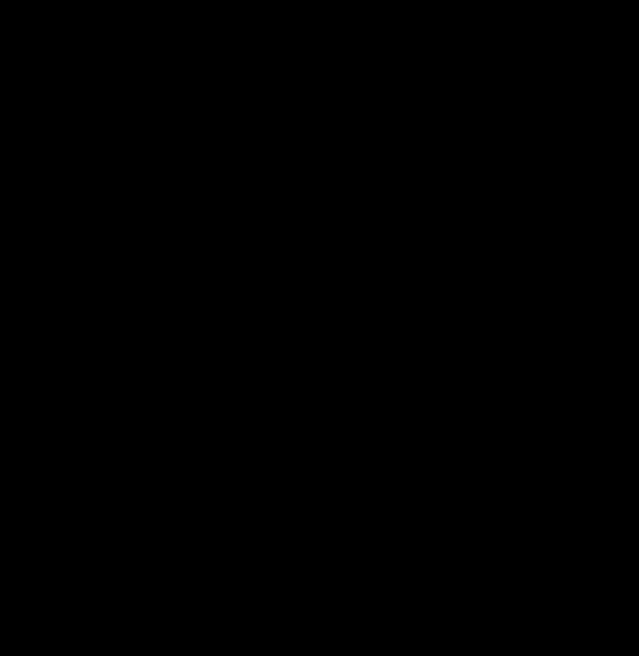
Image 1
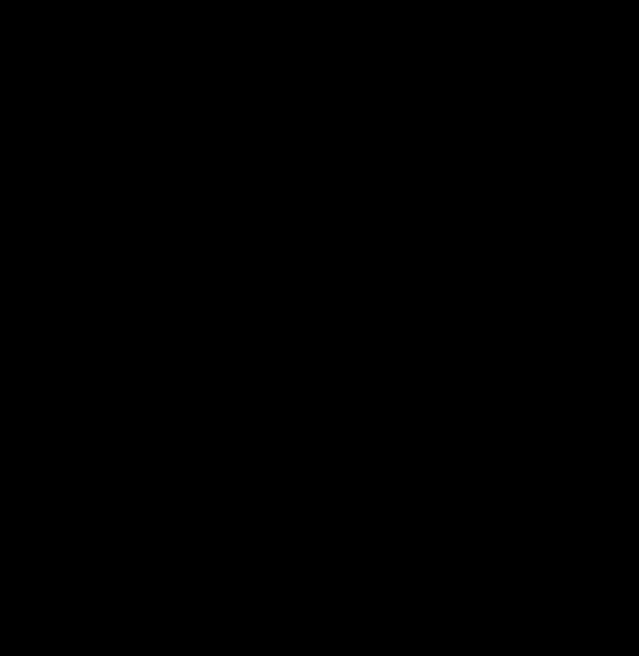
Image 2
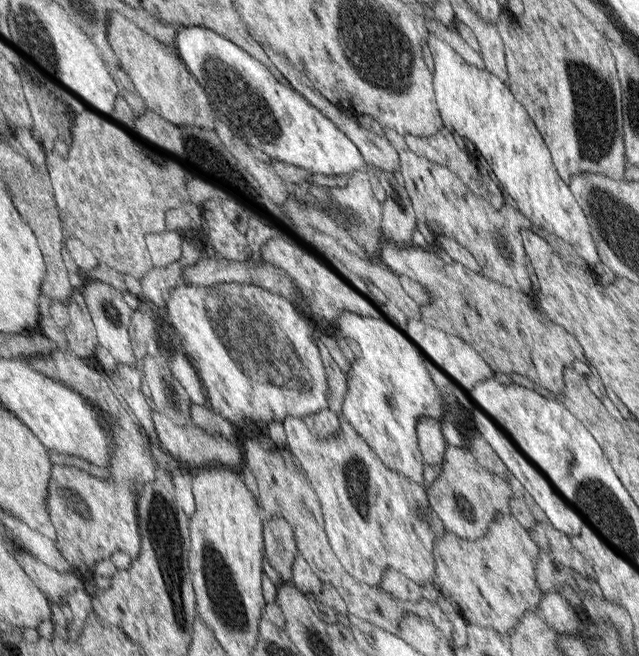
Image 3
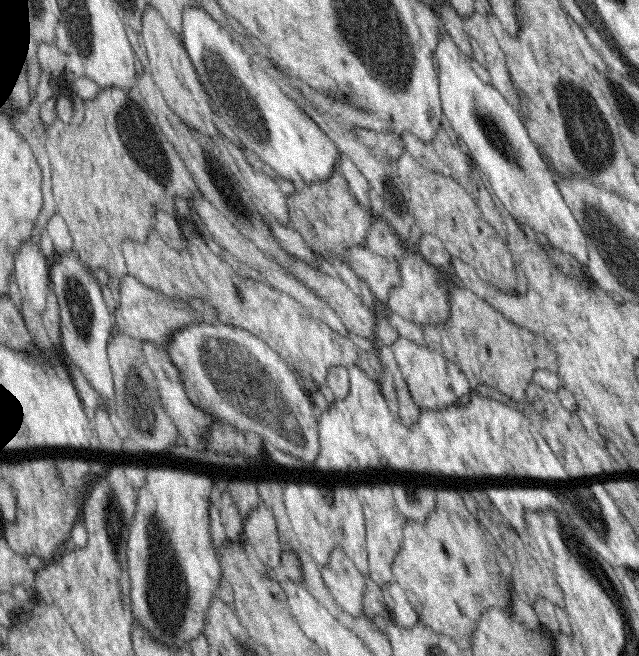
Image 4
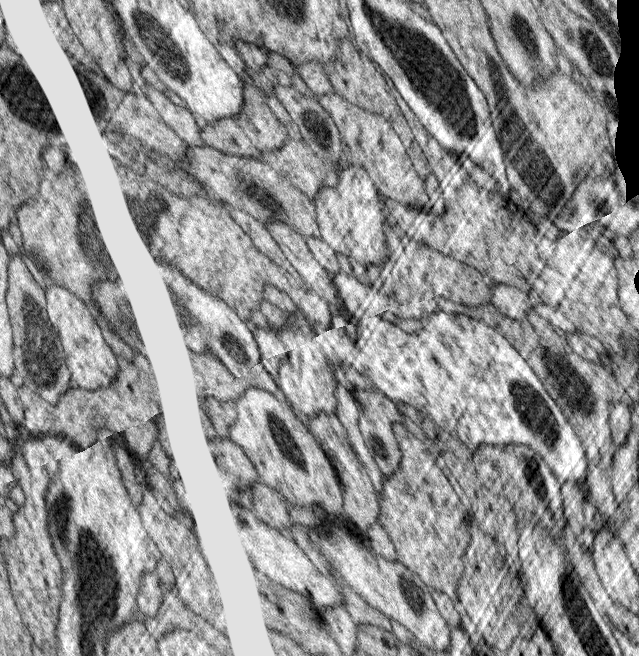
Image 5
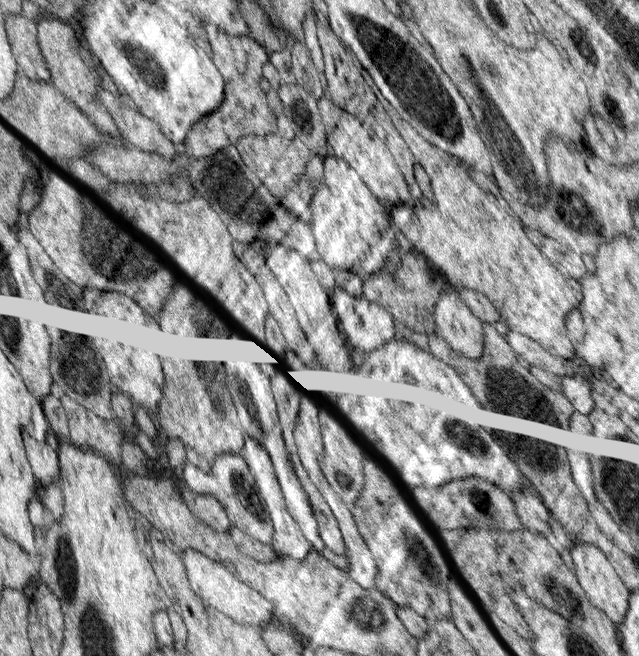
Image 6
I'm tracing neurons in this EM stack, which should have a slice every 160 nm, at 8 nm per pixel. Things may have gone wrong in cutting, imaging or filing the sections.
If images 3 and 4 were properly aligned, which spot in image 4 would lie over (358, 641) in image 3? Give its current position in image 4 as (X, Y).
(315, 630)

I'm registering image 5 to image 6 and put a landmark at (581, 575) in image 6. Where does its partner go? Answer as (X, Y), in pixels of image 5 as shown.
(591, 544)

